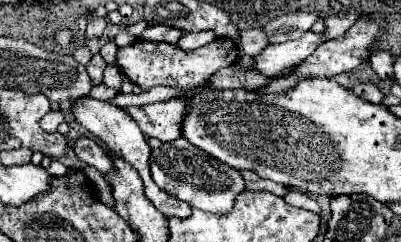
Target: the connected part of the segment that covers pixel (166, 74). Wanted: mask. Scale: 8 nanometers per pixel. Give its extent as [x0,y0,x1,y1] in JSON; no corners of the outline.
[116,38,240,90]

